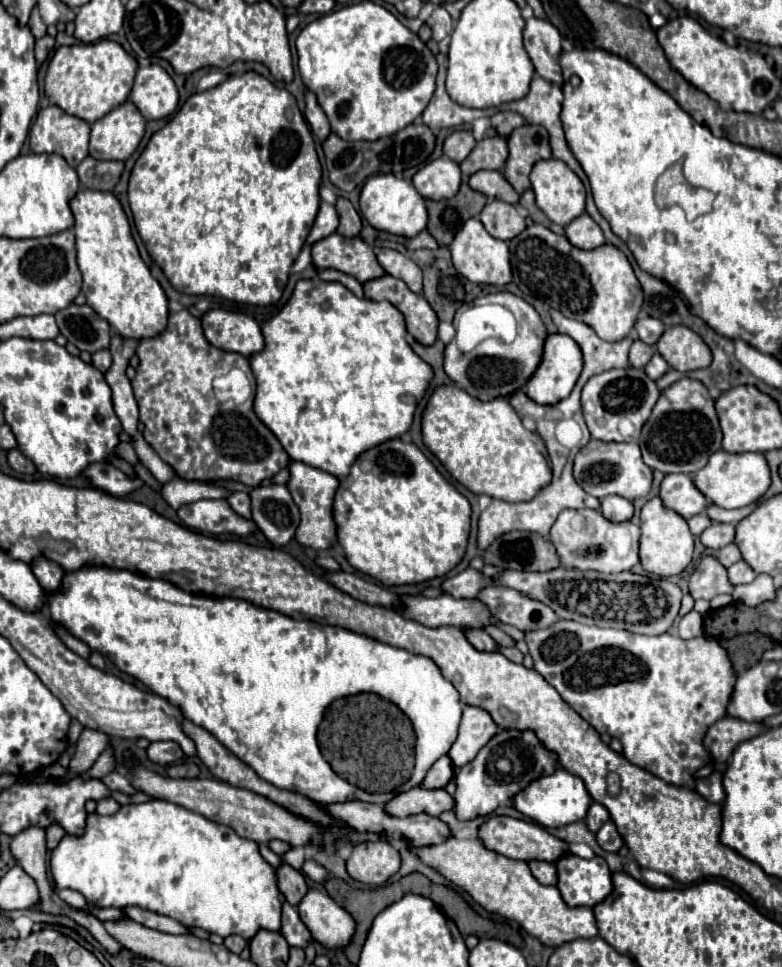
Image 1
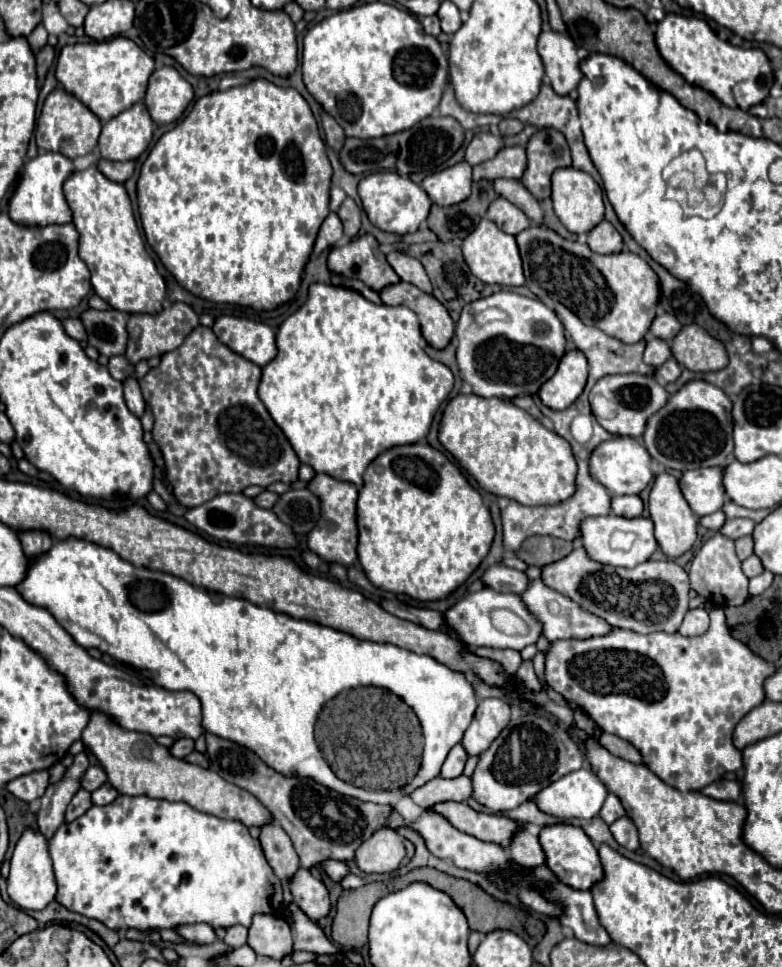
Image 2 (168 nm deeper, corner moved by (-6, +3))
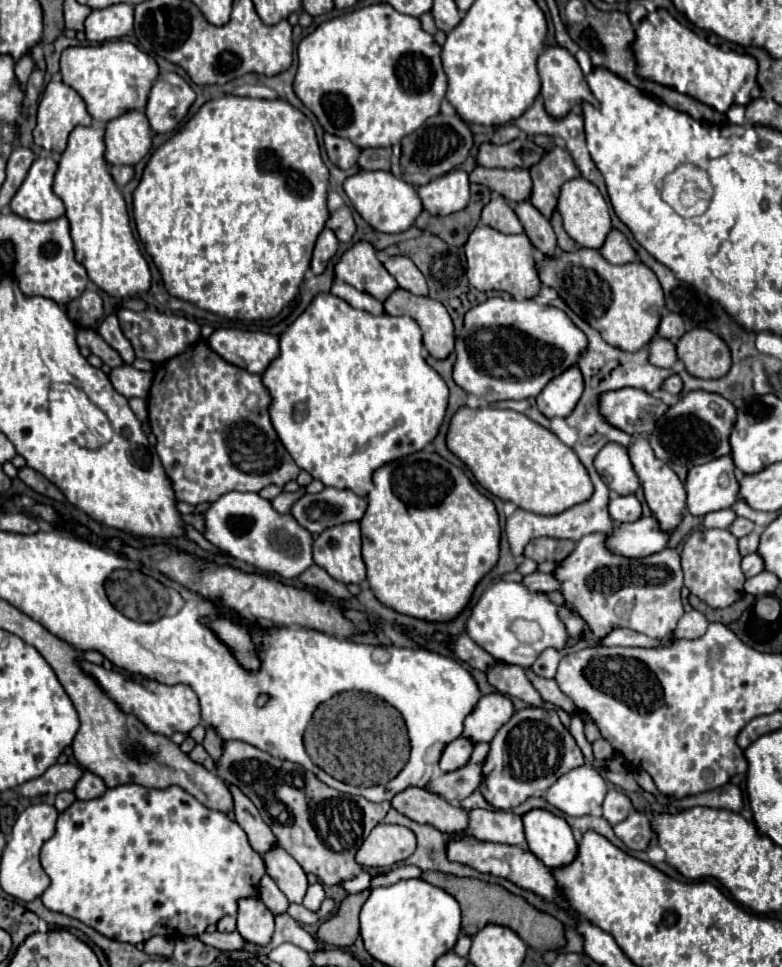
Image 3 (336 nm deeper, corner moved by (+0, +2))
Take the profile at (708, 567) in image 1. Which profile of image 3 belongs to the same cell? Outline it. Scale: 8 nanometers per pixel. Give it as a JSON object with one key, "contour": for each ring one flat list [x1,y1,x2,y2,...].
{"contour":[[704,529,704,531,694,531,688,541,684,543,684,549,682,549,682,569,684,569,684,587,690,589,692,595,696,595,698,599,706,601,710,607,730,607,732,603,736,603,738,599,742,599,744,595,744,573,740,569,740,561,742,561,742,555,738,553,738,539,726,531,726,529]]}

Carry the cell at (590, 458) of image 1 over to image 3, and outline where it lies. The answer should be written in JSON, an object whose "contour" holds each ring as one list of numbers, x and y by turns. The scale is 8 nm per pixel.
{"contour":[[606,443,594,459,594,467,606,487,616,495,630,495,640,487,640,479,630,463,628,449,618,443]]}

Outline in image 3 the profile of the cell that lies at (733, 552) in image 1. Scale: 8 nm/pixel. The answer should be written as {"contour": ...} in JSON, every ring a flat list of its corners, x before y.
{"contour":[[756,527,750,535,738,539,738,549,740,549,740,555,748,555,748,553,754,553,758,549,758,539,760,539,760,527]]}

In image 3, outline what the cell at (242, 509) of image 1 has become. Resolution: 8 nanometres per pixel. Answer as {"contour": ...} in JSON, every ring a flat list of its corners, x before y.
{"contour":[[304,489,296,491,296,493,280,493,280,495,274,497,270,503,272,503,272,507,274,507,278,513,288,513,288,511,290,511,290,505,292,505,296,499,300,499,302,495,304,495]]}

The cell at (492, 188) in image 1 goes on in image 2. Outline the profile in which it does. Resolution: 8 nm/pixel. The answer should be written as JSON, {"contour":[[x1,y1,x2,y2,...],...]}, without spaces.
{"contour":[[496,180,494,190,502,196,508,198,514,206,518,206,534,224,542,226,544,224,544,212,540,202,524,188,522,182,516,180]]}

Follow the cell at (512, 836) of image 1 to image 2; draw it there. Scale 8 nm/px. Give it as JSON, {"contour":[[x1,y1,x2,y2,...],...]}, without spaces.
{"contour":[[440,802,430,806,430,810,444,816,460,832,476,836,484,842,500,842,504,848,508,848,512,834,516,834,516,830,522,826,520,822,504,816,476,812,466,802]]}

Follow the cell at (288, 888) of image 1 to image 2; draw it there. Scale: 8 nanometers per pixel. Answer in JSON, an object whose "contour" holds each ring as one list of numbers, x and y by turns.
{"contour":[[276,822,262,824,260,826,260,844,262,844,268,864,272,866,276,876,286,884,292,878,292,874,296,874,296,870,300,868,298,854,292,846,290,836]]}

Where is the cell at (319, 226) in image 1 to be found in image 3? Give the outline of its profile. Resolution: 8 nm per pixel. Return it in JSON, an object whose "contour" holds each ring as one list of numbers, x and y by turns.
{"contour":[[328,227,322,229,322,233,318,235,318,241,316,241,316,247,314,247,314,255,312,255,312,271,316,275,326,271,326,265,334,257,336,249,338,249,338,239,336,239,334,231,330,231]]}

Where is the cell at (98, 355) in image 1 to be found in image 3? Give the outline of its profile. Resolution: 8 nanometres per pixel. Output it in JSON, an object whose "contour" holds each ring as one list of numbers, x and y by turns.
{"contour":[[122,365,122,367,114,367,110,371,110,383,114,385,114,389,124,395,124,397,146,397,148,389,152,385,152,373,146,371,138,371,132,365]]}

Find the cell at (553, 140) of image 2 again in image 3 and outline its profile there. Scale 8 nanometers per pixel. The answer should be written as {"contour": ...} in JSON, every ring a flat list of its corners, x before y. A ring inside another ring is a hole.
{"contour":[[554,145,552,149,546,151,546,155,542,155,542,159,538,159,538,163,534,163,534,167,530,167,530,177,534,183,530,203,548,219,556,207,560,185,580,175,576,165,572,169,572,163,574,161,570,153,564,151,560,145],[556,181,558,181,558,187,556,187]]}

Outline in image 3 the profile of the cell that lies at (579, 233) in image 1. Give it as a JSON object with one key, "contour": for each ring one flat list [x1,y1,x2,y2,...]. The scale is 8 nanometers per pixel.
{"contour":[[612,229,610,235,606,235,606,241,602,243,602,247,598,249,598,253,608,259,614,265,624,265,624,263,632,263,638,259,636,251,630,247,628,239,618,231]]}

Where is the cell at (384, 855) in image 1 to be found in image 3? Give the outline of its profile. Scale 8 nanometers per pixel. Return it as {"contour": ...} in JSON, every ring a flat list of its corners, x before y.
{"contour":[[378,823,356,853,358,865,366,869,388,869,406,861,416,849,416,837,402,825]]}

